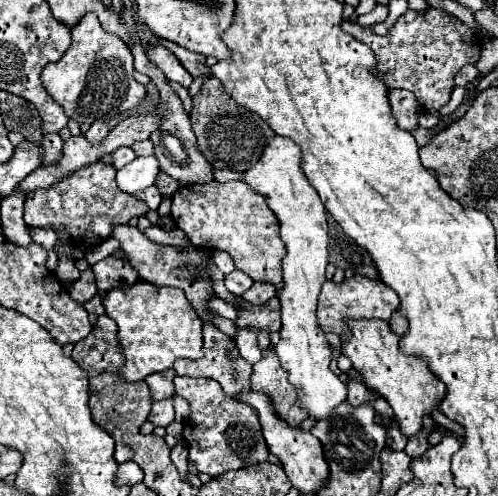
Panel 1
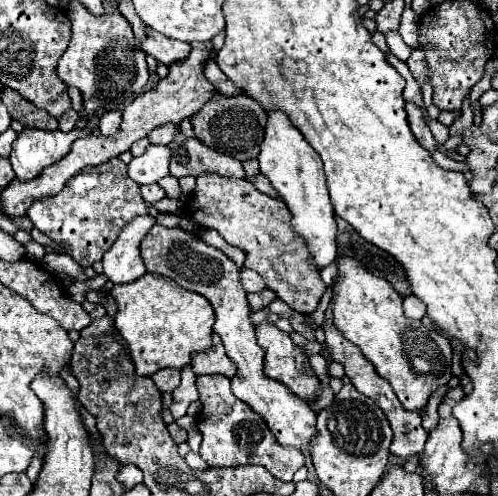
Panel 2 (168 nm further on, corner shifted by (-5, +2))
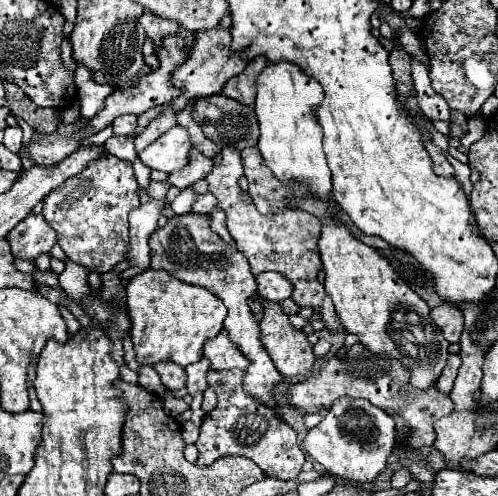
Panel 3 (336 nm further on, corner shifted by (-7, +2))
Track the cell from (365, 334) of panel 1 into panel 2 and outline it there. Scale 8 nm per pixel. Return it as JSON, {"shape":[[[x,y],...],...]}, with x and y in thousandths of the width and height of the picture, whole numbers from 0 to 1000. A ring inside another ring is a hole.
{"shape":[[[703,508],[679,528],[679,569],[667,593],[671,657],[679,669],[723,702],[731,722],[751,734],[755,750],[783,770],[811,827],[843,831],[863,794],[896,778],[908,762],[908,698],[904,690],[847,657],[843,645],[819,645],[807,629],[807,597],[775,569],[727,540]]]}

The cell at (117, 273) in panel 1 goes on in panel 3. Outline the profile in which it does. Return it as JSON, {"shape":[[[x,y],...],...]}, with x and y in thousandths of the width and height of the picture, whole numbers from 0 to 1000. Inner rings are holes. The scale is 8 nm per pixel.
{"shape":[[[301,403],[261,431],[261,504],[253,520],[269,528],[269,536],[297,540],[301,536],[301,500],[297,480],[317,456],[317,440],[337,403]]]}

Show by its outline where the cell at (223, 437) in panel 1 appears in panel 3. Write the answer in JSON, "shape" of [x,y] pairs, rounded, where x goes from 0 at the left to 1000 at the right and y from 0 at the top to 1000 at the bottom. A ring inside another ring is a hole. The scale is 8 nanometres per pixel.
{"shape":[[[422,746],[418,774],[438,794],[434,823],[410,839],[402,859],[398,899],[398,927],[394,940],[422,940],[430,927],[446,919],[490,919],[510,927],[526,952],[542,964],[558,968],[594,968],[598,952],[610,940],[610,911],[598,903],[594,871],[570,847],[554,839],[542,819],[530,810],[514,810],[498,790],[486,782],[486,762],[494,746]]]}

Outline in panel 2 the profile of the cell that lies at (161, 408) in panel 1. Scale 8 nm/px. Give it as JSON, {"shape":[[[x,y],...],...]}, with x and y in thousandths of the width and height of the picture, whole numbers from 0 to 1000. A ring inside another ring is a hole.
{"shape":[[[382,738],[365,742],[365,770],[361,778],[345,790],[345,815],[341,831],[349,843],[365,843],[382,819],[382,810],[398,806],[398,786],[394,786],[394,754],[386,750]]]}

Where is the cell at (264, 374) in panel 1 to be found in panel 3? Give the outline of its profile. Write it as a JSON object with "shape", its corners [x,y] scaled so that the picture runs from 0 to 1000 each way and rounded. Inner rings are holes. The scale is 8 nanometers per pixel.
{"shape":[[[530,605],[526,613],[530,621],[530,641],[522,649],[522,690],[530,698],[530,706],[538,710],[538,718],[546,722],[554,746],[578,762],[586,758],[618,758],[622,754],[622,742],[635,726],[635,718],[627,714],[627,694],[618,690],[614,673],[602,665],[594,665],[586,653],[582,653],[582,641],[578,633],[566,625],[566,617],[558,609],[542,609],[542,605]]]}

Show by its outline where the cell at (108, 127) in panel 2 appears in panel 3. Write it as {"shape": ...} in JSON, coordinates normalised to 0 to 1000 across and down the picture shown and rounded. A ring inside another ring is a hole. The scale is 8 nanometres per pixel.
{"shape":[[[249,230],[241,238],[233,238],[225,246],[225,258],[229,258],[229,270],[265,270],[269,258],[273,258],[273,246],[277,246],[277,234],[269,230]]]}

